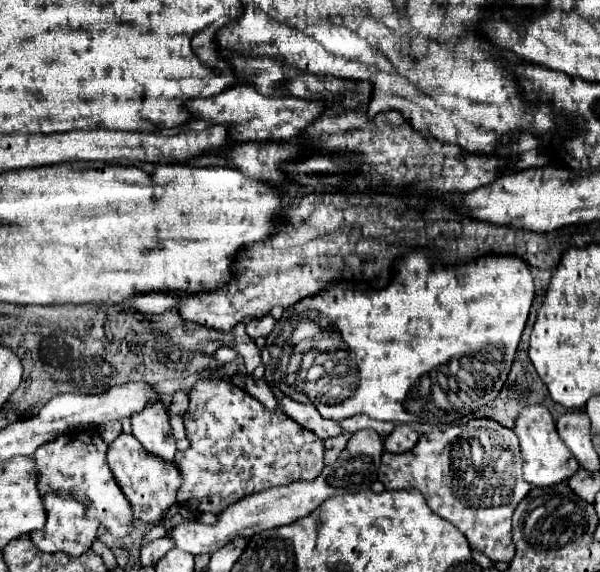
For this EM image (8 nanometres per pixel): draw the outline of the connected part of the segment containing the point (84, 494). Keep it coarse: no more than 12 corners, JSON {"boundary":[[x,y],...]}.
{"boundary":[[97,429],[41,445],[41,495],[89,501],[115,537],[133,511],[109,471]]}

